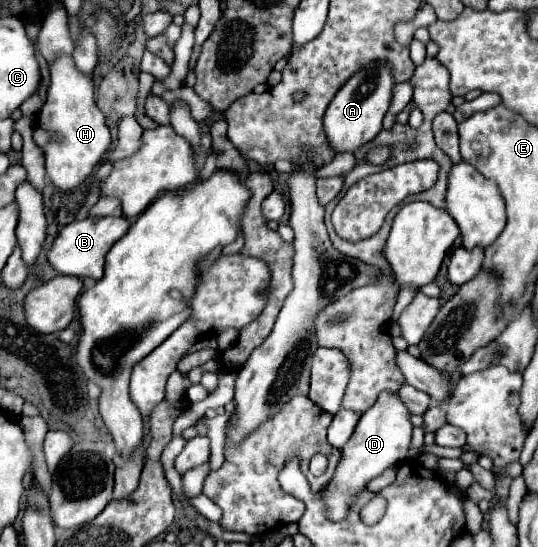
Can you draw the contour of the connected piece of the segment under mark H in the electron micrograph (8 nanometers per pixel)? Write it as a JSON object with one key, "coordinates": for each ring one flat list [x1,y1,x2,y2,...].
{"coordinates":[[60,56,50,66,50,88,46,104,38,116,40,128,54,132,58,140,44,148,46,154,46,174,50,182,62,192,74,192,98,166,102,156,112,144,112,134,104,122,104,114,94,102,92,76,82,74,70,56]]}

